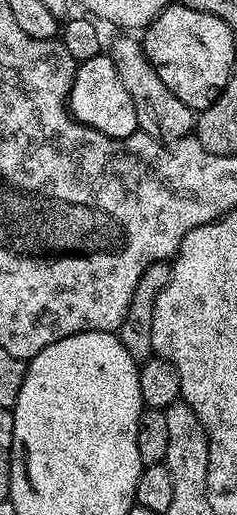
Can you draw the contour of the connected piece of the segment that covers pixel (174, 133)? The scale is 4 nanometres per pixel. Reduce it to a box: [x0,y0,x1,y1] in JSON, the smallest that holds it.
[111,34,195,144]

